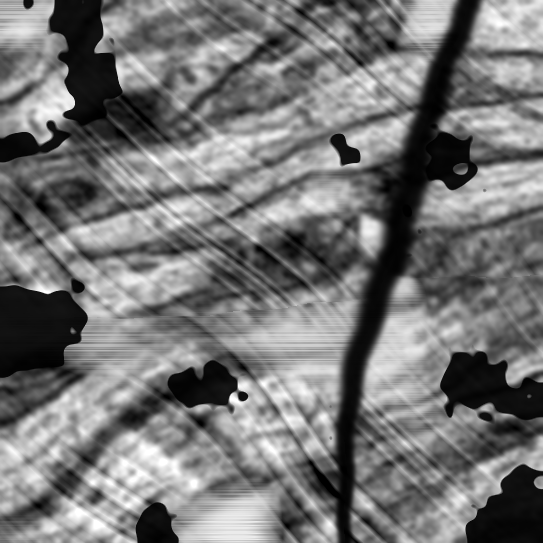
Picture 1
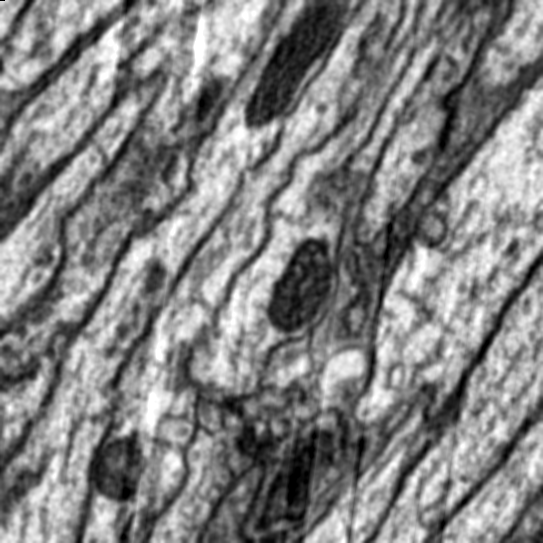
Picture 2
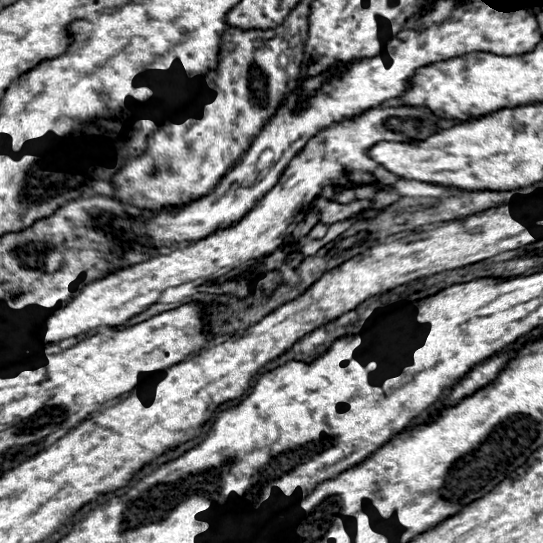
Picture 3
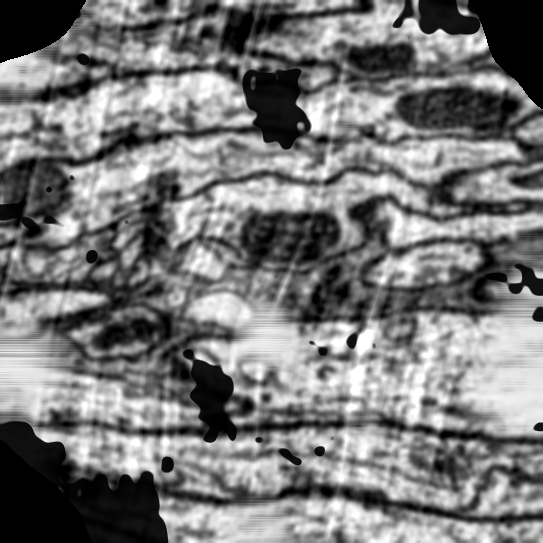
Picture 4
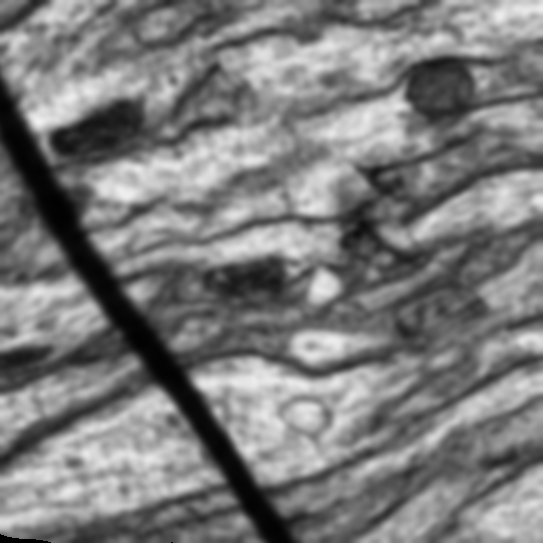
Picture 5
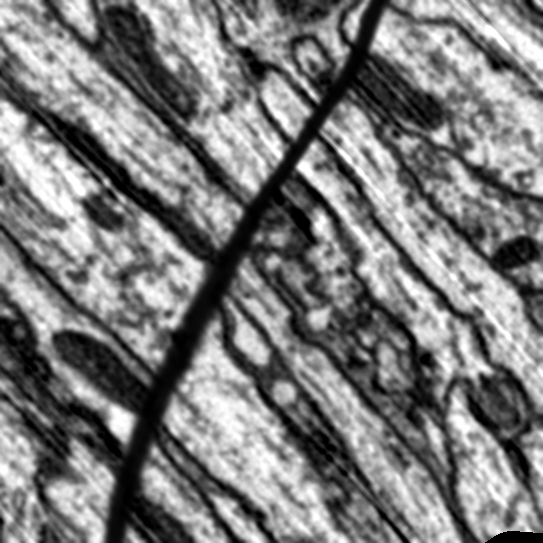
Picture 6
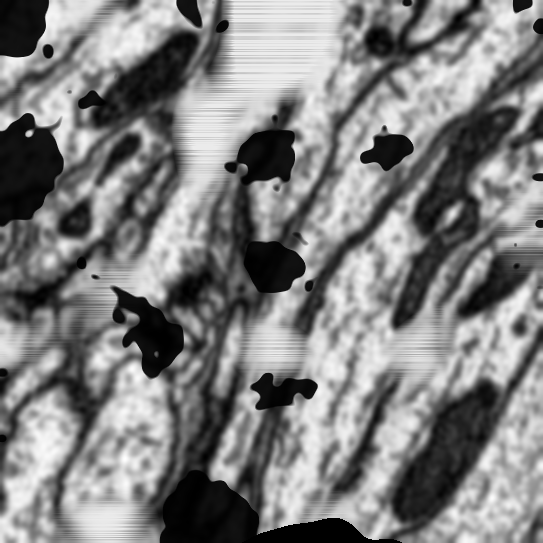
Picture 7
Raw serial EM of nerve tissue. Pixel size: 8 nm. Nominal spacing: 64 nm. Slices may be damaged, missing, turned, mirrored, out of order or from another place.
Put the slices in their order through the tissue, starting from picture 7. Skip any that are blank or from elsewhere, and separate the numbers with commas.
7, 3, 6, 1, 5, 4, 2

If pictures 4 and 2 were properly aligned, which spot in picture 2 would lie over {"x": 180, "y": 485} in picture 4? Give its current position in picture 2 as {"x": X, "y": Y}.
{"x": 439, "y": 513}

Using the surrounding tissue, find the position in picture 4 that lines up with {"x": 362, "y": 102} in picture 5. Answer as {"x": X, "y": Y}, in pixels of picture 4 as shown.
{"x": 107, "y": 165}

